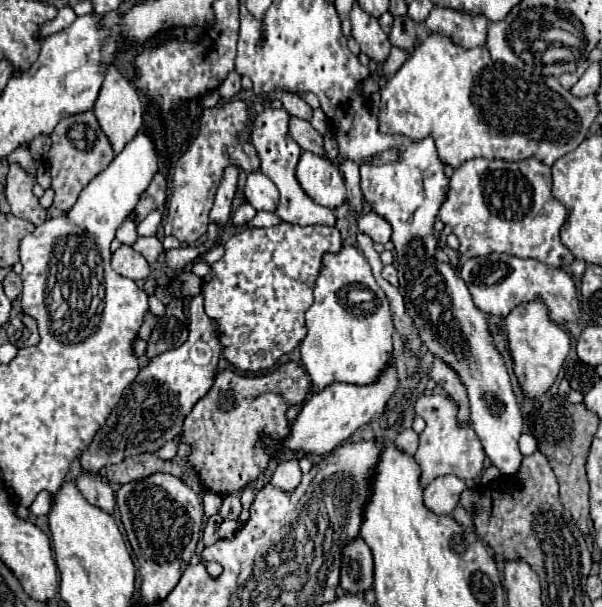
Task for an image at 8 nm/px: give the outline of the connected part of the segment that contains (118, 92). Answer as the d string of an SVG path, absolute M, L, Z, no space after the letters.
M114 66L104 76L98 100L94 104L94 114L96 114L100 126L102 126L104 134L108 136L116 154L122 152L122 148L136 136L136 132L142 126L142 104L140 104L138 92L130 86L130 82Z

